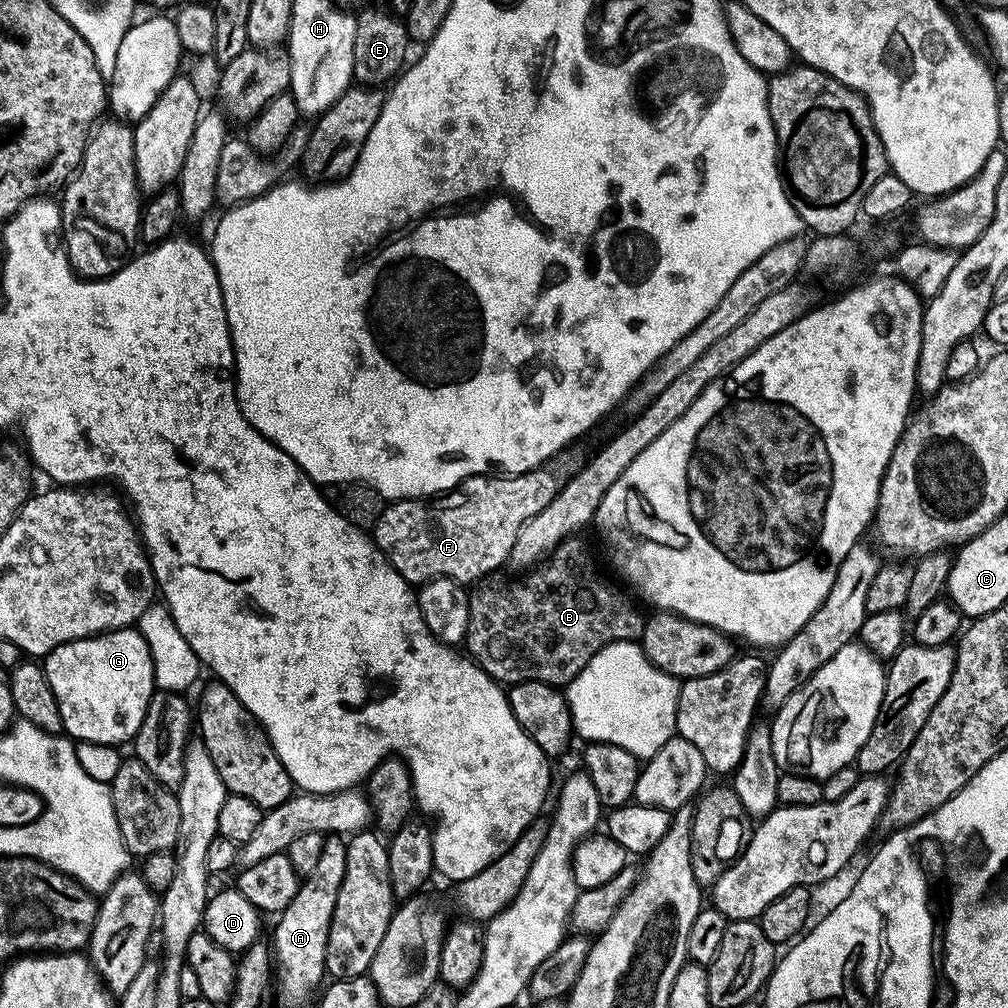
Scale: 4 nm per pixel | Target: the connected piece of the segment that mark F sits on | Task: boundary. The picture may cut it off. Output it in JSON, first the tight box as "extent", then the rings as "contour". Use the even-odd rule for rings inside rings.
{"extent":[374,460,574,586],"contour":[[[559,460],[545,463],[539,468],[531,468],[528,472],[468,476],[451,492],[389,503],[380,513],[374,529],[376,547],[392,563],[394,570],[398,570],[398,574],[402,574],[402,578],[406,578],[413,586],[422,585],[433,576],[445,576],[465,586],[475,585],[491,577],[488,575],[495,568],[508,564],[508,555],[518,538],[520,527],[534,518],[538,510],[545,508],[558,494],[565,478],[573,475],[574,467],[572,468],[571,462]]]}

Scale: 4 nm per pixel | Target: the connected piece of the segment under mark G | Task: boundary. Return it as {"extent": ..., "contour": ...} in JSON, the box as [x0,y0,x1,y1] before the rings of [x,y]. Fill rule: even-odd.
{"extent":[42,626,156,746],"contour":[[[129,626],[116,628],[113,632],[101,632],[99,636],[71,640],[49,652],[42,663],[50,690],[54,690],[54,698],[58,698],[64,732],[73,741],[113,746],[123,746],[127,740],[128,743],[135,741],[142,718],[146,718],[146,706],[156,688],[150,646],[146,646],[146,638],[142,638],[139,630]]]}

